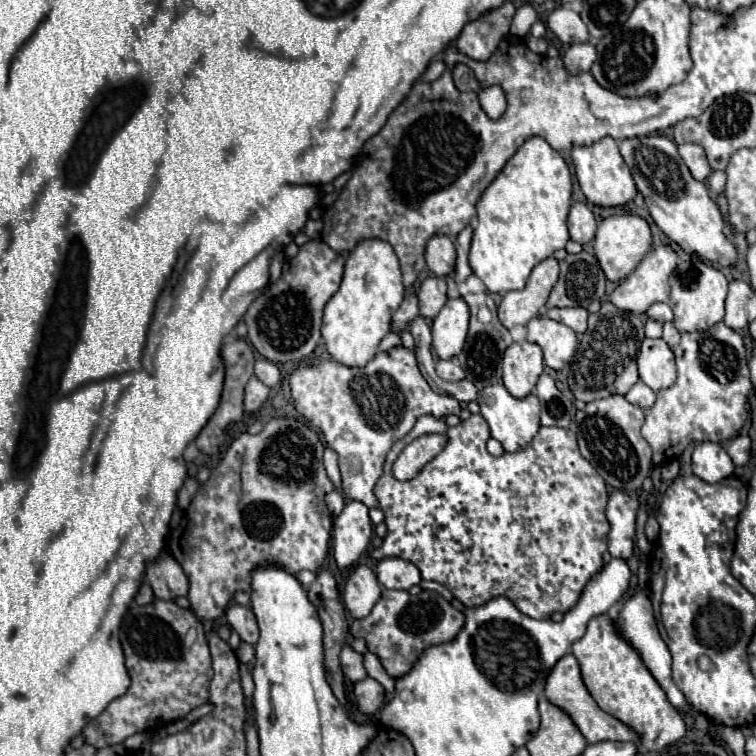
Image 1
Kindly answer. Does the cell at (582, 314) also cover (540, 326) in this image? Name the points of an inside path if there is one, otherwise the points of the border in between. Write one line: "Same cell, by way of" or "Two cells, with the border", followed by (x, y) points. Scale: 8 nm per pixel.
Two cells, with the border (544, 315), (548, 316), (550, 319), (553, 319), (554, 321), (559, 321), (560, 323), (563, 323), (564, 325), (571, 327), (578, 335), (580, 335)

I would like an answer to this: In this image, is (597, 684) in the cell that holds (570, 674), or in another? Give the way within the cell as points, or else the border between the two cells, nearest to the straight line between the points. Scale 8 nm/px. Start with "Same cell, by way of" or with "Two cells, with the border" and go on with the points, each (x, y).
Two cells, with the border (571, 652), (578, 660), (584, 685), (588, 688), (590, 695), (596, 700), (602, 711), (609, 713), (617, 719)

